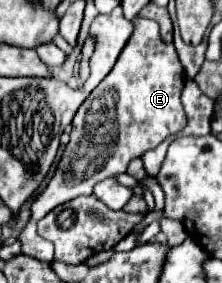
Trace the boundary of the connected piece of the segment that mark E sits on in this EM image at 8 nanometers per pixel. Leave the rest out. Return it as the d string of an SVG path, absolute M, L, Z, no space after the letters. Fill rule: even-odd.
M141 18L133 22L135 32L131 34L131 42L127 42L127 46L123 48L123 54L119 56L117 64L113 66L113 70L101 80L101 84L85 98L85 102L79 106L77 114L73 116L73 130L71 130L71 140L63 150L63 156L57 164L57 170L53 174L53 178L49 180L49 184L45 186L45 190L41 194L35 196L35 200L31 202L31 220L27 222L27 226L21 230L19 234L19 242L21 242L21 252L27 256L35 256L41 260L51 260L53 258L53 246L51 242L43 240L37 234L37 222L47 216L55 206L61 206L77 196L83 194L91 194L93 186L105 178L111 176L119 176L127 170L129 162L133 158L143 156L147 150L157 148L167 136L177 134L183 130L183 126L187 124L185 114L183 114L183 106L181 106L181 90L185 84L185 70L177 58L175 46L167 44L161 40L159 34L159 26L153 20ZM111 94L115 94L115 122L117 122L117 134L113 134L113 116L111 116Z

